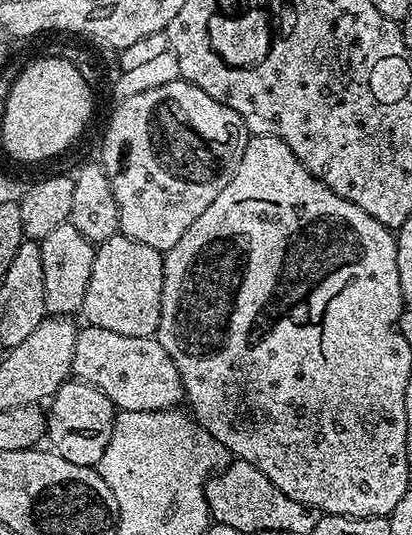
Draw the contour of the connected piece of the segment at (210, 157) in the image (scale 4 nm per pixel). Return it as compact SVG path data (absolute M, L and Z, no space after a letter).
M184 79L132 95L117 106L105 129L99 161L105 167L117 199L120 232L147 243L152 249L168 251L183 239L187 227L215 203L215 195L219 195L235 175L247 140L245 121L225 102Z

